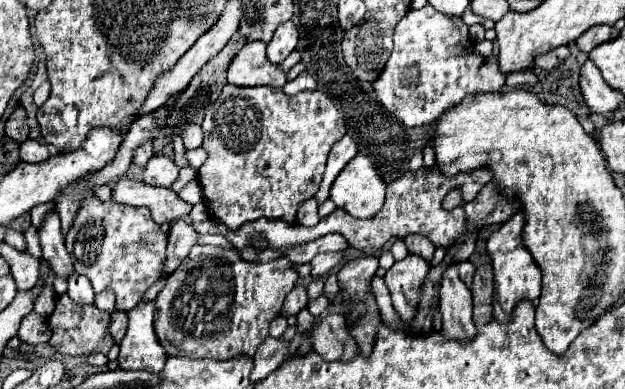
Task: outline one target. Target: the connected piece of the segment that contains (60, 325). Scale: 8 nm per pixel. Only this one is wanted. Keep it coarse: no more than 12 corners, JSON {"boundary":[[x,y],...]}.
{"boundary":[[58,296],[48,316],[58,354],[92,354],[110,314]]}

